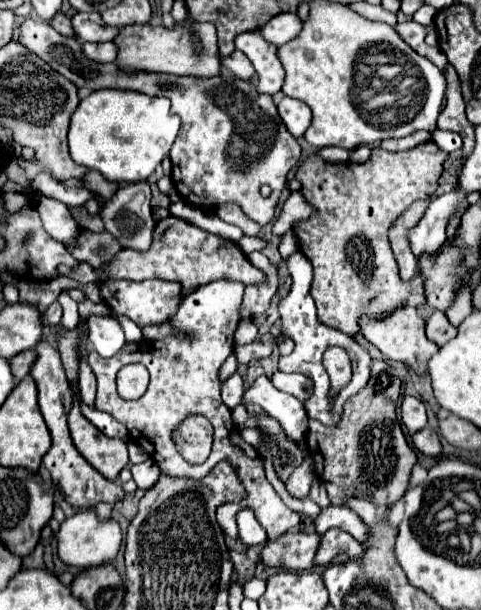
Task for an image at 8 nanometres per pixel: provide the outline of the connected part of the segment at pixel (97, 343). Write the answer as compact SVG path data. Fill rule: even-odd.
M90 315L88 327L90 327L90 335L88 335L90 347L104 359L114 357L126 343L120 323L112 317Z

